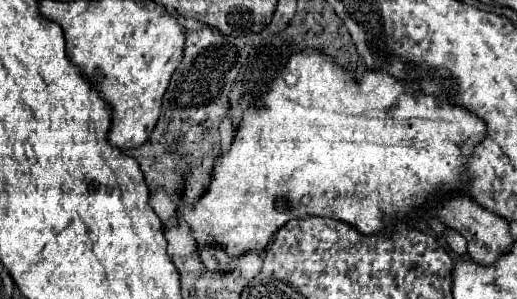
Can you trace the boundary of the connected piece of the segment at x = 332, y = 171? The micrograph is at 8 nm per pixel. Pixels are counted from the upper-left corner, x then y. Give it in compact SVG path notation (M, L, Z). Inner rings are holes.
M317 51L293 53L271 91L245 111L229 151L215 159L209 191L195 209L189 211L181 205L183 219L189 223L199 245L217 241L229 257L265 249L275 231L289 219L309 215L331 215L371 235L385 229L383 215L405 219L413 211L423 209L439 191L467 193L461 153L465 161L483 137L485 123L469 111L427 95L417 95L413 87L405 87L389 75L369 71L357 81Z

